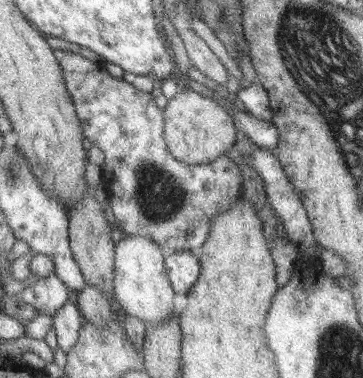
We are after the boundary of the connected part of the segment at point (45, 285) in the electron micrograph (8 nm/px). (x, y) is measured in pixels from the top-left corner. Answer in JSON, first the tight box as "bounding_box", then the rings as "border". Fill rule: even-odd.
{"bounding_box":[20,273,70,316],"border":[[[54,273],[39,278],[20,293],[21,301],[33,305],[41,314],[53,316],[67,302],[70,289]]]}

